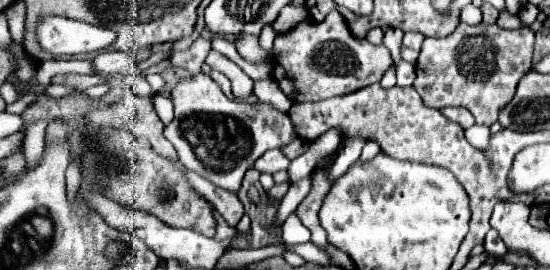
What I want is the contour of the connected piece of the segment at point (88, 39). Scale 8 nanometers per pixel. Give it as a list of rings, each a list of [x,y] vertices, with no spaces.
[[[51,16],[39,24],[37,38],[39,44],[53,54],[81,54],[109,48],[117,34],[109,28]]]

